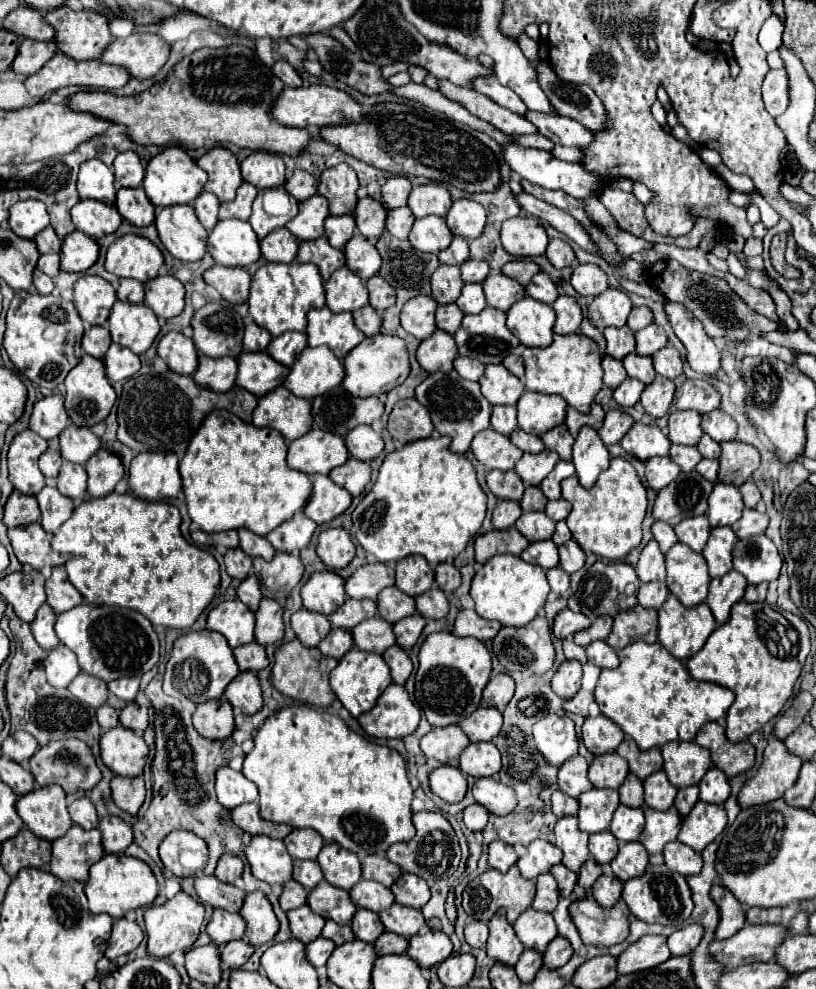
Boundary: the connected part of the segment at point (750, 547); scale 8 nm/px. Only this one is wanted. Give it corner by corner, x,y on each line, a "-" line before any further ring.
764,534
738,540
732,558
734,558
734,570
746,576
748,584
774,582
780,576
782,568
780,554
774,542

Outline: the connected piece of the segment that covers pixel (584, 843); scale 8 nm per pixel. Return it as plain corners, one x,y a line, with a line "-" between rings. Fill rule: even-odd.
566,816
556,822
554,838
556,838
556,846
564,852
562,864
572,872
578,872
580,866
590,858
588,834
578,830
578,822
574,816

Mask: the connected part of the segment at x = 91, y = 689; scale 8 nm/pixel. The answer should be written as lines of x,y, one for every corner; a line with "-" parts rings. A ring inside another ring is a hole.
80,672
72,684
68,686
68,690
82,702
86,702
88,706
94,706
94,708
100,708
102,704
106,704
108,700
108,688
106,688
106,682
100,680
100,678
94,678
90,674
84,674

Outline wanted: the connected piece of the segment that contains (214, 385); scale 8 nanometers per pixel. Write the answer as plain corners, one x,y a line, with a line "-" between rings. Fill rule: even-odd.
198,356
198,370
192,374
192,378
202,388
214,392
228,392
236,384
236,374
238,374
238,364
230,356
224,358

